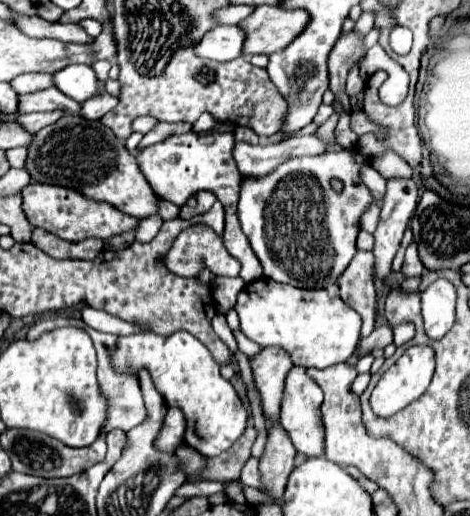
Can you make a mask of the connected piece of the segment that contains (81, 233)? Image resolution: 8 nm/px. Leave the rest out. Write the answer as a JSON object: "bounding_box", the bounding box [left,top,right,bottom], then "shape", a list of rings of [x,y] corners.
{"bounding_box":[22,183,136,241],"shape":[[[34,183],[22,189],[22,199],[22,209],[34,227],[56,233],[66,241],[82,241],[88,237],[110,239],[114,235],[122,235],[126,231],[136,229],[134,217],[120,213],[114,205],[108,205],[106,201],[92,201],[90,197],[82,197],[82,193],[74,193],[68,187]]]}

